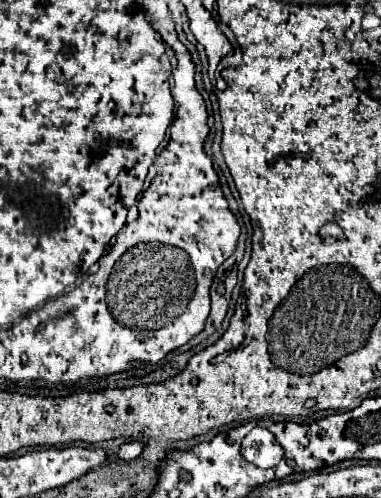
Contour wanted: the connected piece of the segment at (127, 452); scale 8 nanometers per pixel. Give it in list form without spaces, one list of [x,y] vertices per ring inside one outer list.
[[[127,442],[127,444],[123,444],[119,448],[117,456],[119,456],[121,462],[131,462],[131,460],[135,460],[141,454],[141,450],[143,450],[143,444],[141,442]]]

